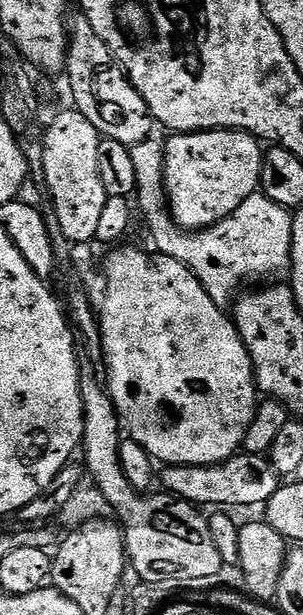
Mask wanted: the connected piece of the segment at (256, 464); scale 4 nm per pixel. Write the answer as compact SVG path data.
M240 453L231 459L221 461L217 465L208 467L184 467L168 466L167 471L162 472L161 483L176 499L183 499L187 503L204 505L208 503L211 509L234 509L233 507L259 507L262 508L277 493L281 486L281 476L271 464L267 455L249 455Z

